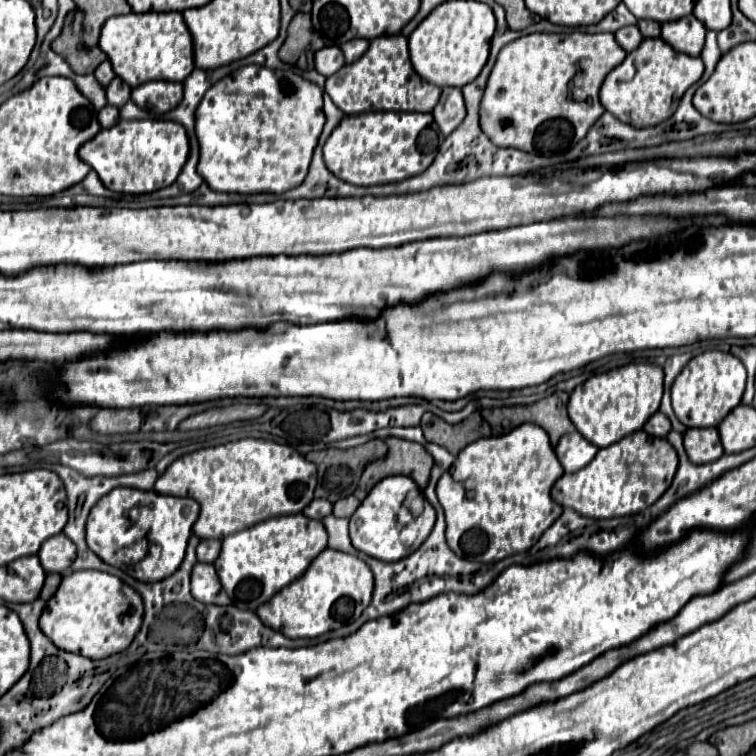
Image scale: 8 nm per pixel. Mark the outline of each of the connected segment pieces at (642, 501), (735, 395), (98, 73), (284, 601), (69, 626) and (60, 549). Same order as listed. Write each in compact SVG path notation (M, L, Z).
M639 430L631 436L625 436L621 442L601 448L587 464L587 468L575 474L563 474L553 490L551 498L581 516L587 518L619 518L637 514L659 500L659 496L671 486L673 476L677 472L677 452L671 448L667 438L647 436L647 432Z
M705 352L701 356L695 356L675 378L671 388L671 400L675 416L685 426L717 426L735 406L741 404L743 392L745 392L745 366L743 362L729 354L729 352Z
M105 60L103 64L99 64L99 68L95 70L95 78L97 78L103 86L107 86L107 84L115 78L115 72L113 72L113 66L111 66L109 60Z
M323 550L307 568L307 572L257 608L263 624L283 632L287 638L315 638L357 620L373 594L373 574L369 566L353 554L339 550Z
M81 570L63 576L61 586L41 614L39 626L57 648L99 660L127 650L141 622L143 600L131 586L99 570Z
M57 534L57 536L51 536L41 546L37 556L39 556L41 566L45 568L45 572L65 574L65 572L69 572L73 560L77 556L77 548L65 534Z

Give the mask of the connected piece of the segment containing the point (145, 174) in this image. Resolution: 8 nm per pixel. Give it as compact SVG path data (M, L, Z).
M119 120L113 128L101 130L93 140L81 146L79 158L89 164L101 178L101 182L113 190L113 192L125 192L125 194L149 194L161 188L171 186L183 164L189 156L189 138L185 128L179 122L173 120Z

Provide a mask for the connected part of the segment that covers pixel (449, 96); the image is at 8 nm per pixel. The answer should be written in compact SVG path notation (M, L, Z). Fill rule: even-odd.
M443 88L439 104L433 108L435 122L439 124L439 130L443 136L449 136L463 120L465 120L465 102L459 88Z

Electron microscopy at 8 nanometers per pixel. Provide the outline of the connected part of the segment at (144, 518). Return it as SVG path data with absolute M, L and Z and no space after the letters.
M115 488L93 506L87 520L87 544L103 562L121 568L141 582L155 582L171 576L183 562L197 518L199 504L193 498Z

